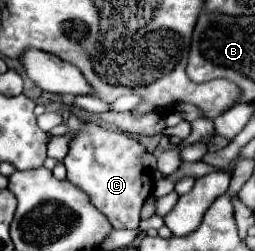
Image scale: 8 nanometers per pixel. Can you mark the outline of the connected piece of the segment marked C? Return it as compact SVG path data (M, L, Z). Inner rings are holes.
M85 122L81 130L73 132L63 164L67 168L67 180L89 196L91 204L107 216L113 228L139 228L139 210L155 186L153 172L141 162L145 152L147 148L135 136L95 122Z

